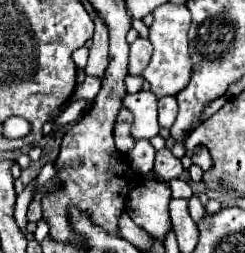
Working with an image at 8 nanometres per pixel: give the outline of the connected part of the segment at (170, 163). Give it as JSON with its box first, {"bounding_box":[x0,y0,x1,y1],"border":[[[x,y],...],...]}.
{"bounding_box":[155,147,183,181],"border":[[[165,147],[161,151],[155,153],[155,173],[159,173],[165,181],[171,181],[171,179],[177,179],[181,177],[183,173],[183,165],[177,157],[173,157],[173,153]]]}

